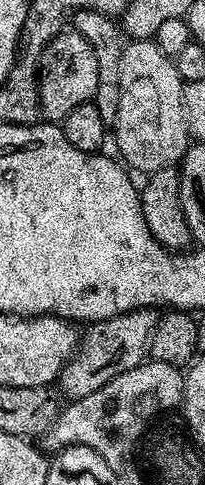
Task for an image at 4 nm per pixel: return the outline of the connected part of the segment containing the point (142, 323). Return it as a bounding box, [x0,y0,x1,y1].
[60,307,158,401]

